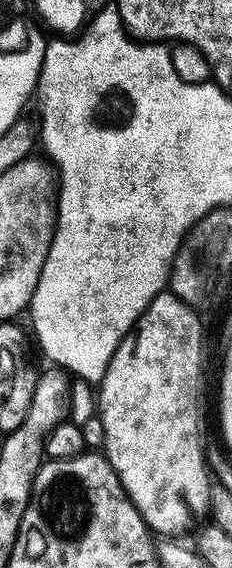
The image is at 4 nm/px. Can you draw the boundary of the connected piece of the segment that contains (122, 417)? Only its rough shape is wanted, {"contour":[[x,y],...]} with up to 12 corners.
{"contour":[[160,293],[98,383],[153,534],[209,512],[197,310]]}

